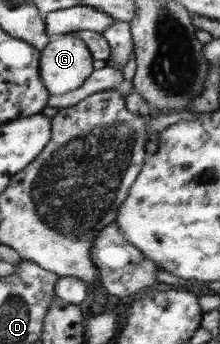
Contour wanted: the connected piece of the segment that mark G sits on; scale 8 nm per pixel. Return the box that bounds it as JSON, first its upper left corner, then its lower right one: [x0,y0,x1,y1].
[40,34,93,96]

